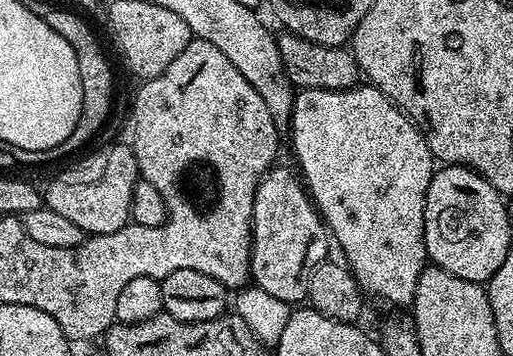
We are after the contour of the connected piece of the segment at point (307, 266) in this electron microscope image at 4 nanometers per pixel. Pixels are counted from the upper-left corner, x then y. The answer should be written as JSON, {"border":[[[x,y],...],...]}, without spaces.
{"border":[[[281,166],[271,168],[262,177],[254,195],[250,227],[250,280],[253,287],[273,294],[274,297],[280,298],[280,302],[298,306],[309,297],[312,274],[316,266],[320,266],[327,259],[326,251],[332,248],[332,240],[299,173],[293,167],[290,168],[281,168]]]}

